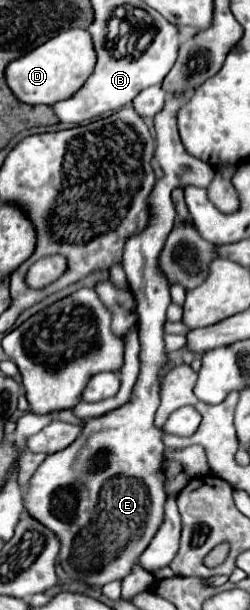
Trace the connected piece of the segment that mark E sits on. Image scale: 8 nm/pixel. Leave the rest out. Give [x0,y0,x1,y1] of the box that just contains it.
[25,96,213,586]

